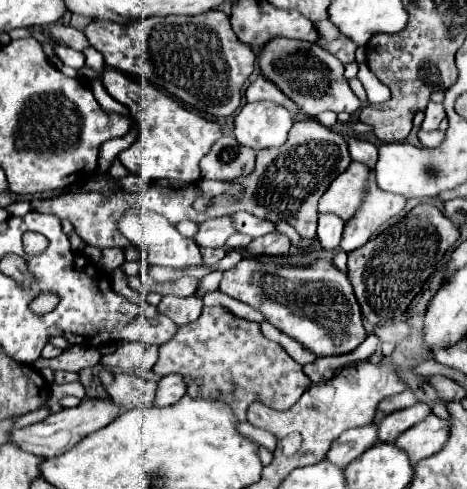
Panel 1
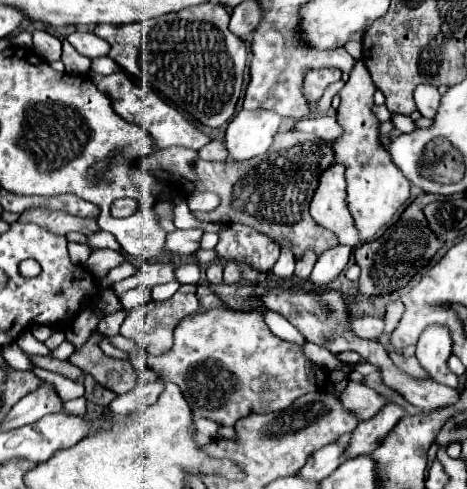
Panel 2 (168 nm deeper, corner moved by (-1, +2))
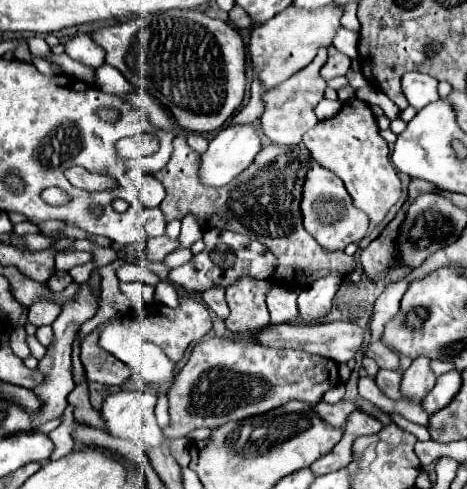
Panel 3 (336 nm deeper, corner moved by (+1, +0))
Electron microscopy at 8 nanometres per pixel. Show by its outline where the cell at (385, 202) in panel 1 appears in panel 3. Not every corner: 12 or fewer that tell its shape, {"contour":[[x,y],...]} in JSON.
{"contour":[[360,99],[302,139],[372,225],[402,193]]}

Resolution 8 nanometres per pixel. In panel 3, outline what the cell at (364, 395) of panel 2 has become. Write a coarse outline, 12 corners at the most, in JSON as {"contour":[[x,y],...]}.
{"contour":[[320,401],[316,413],[332,427],[344,427],[344,421],[356,403],[340,401],[336,405]]}

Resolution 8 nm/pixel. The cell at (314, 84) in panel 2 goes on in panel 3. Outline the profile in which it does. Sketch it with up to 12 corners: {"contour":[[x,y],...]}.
{"contour":[[328,49],[320,71],[324,81],[350,71],[350,59],[338,49]]}

